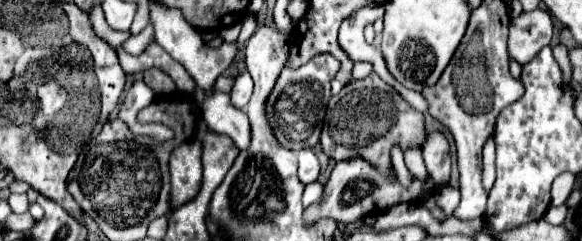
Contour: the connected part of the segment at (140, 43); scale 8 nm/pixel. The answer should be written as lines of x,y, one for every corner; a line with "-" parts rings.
152,23
140,35
132,35
126,43
122,43
122,47
132,55
140,55
150,43
154,43
154,27
152,27

